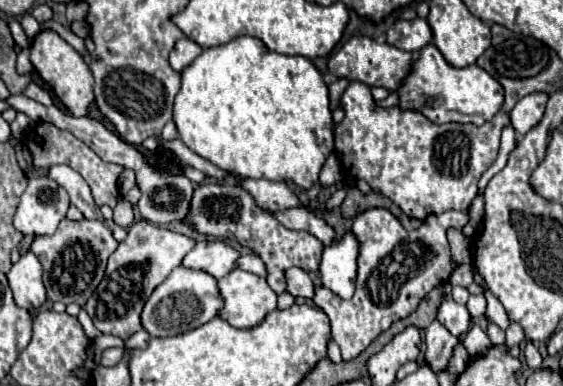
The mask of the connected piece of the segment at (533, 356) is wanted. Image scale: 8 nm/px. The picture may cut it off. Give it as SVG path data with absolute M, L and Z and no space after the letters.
M527 341L523 353L525 355L528 367L535 370L541 366L543 359L537 348L532 344L532 342Z

